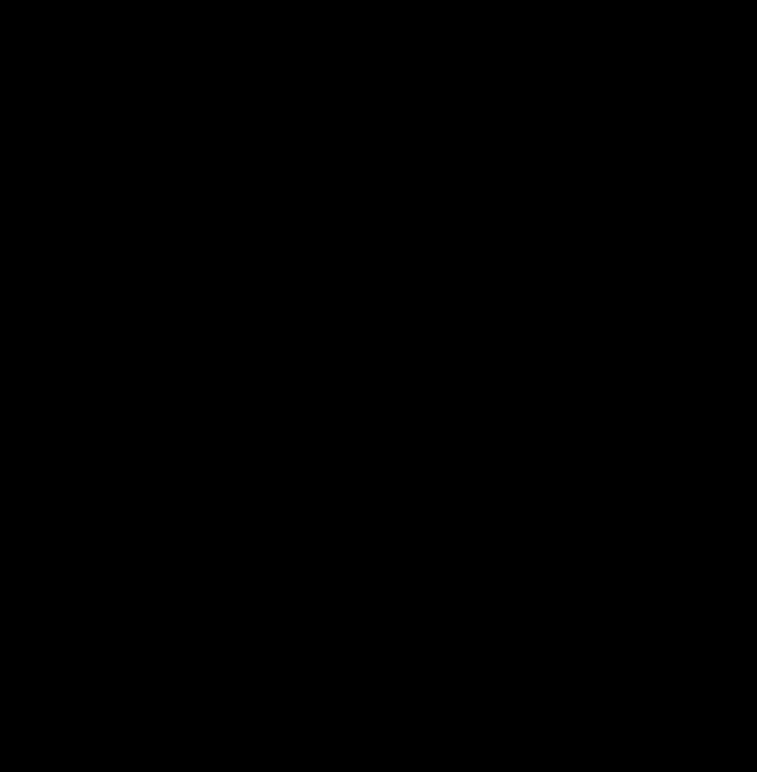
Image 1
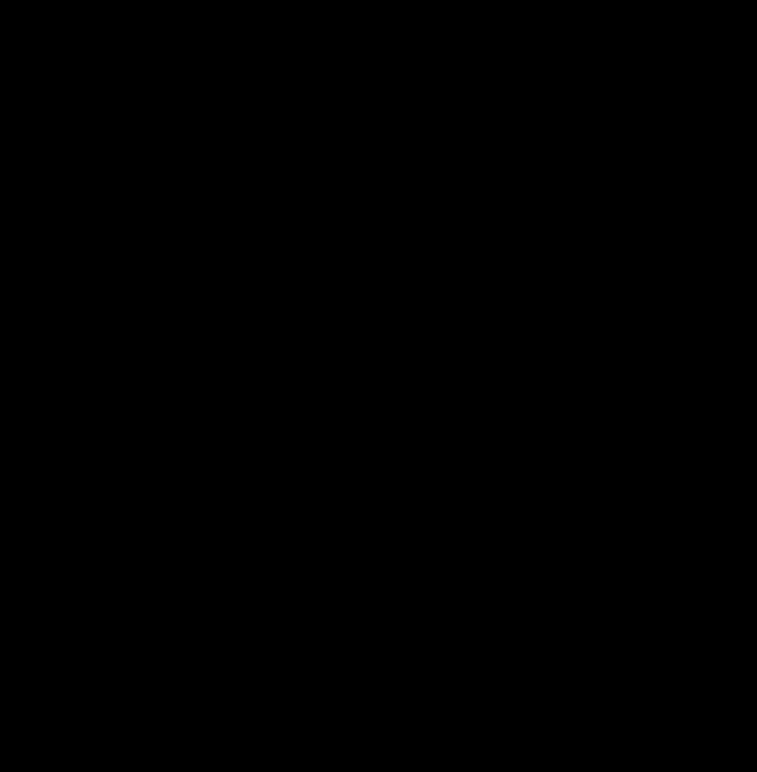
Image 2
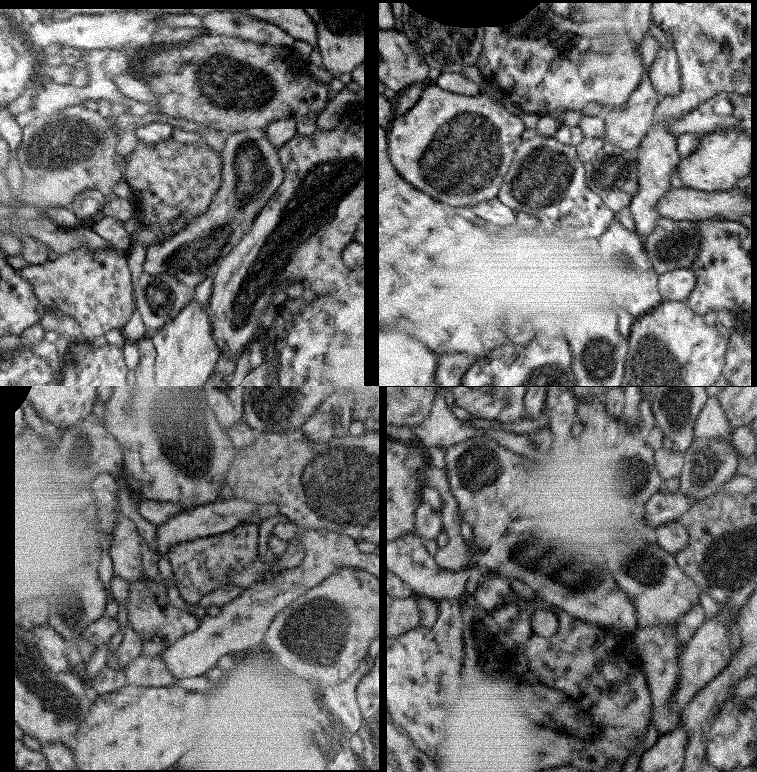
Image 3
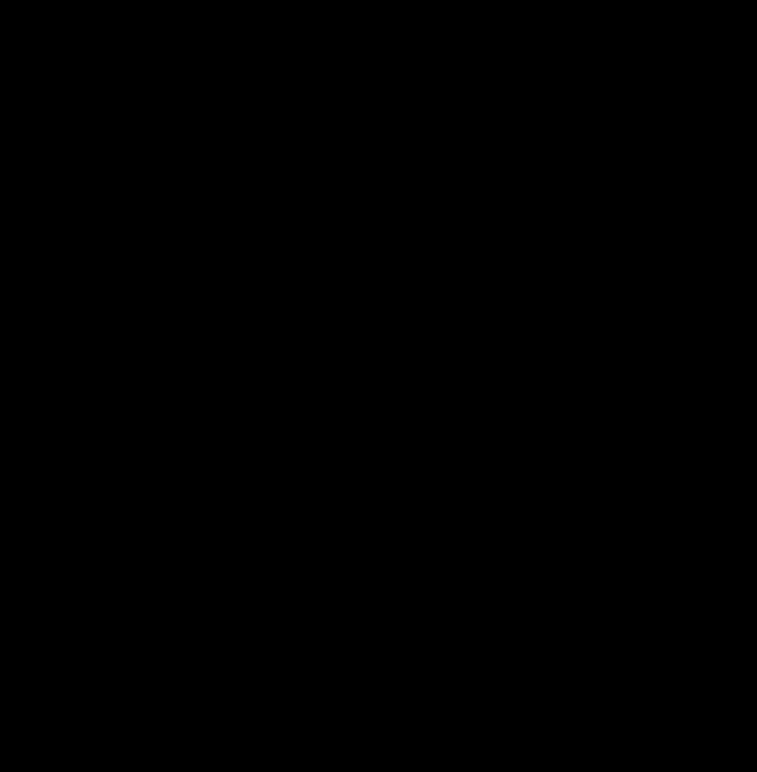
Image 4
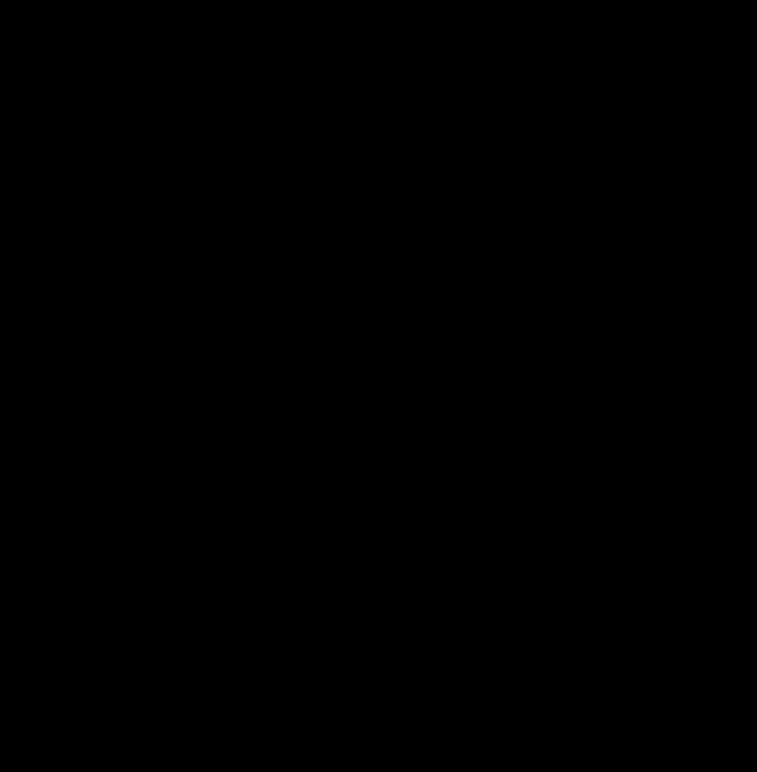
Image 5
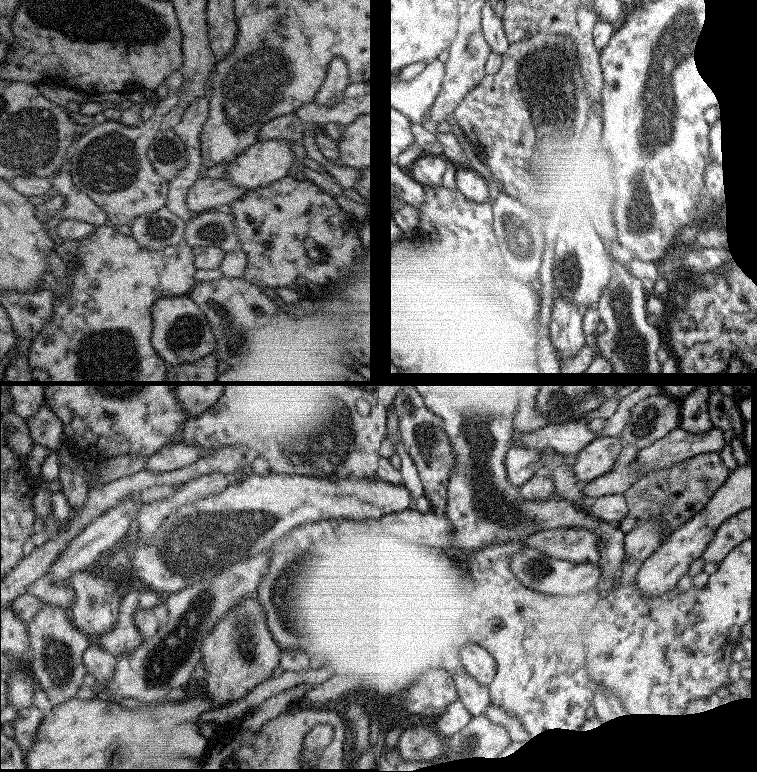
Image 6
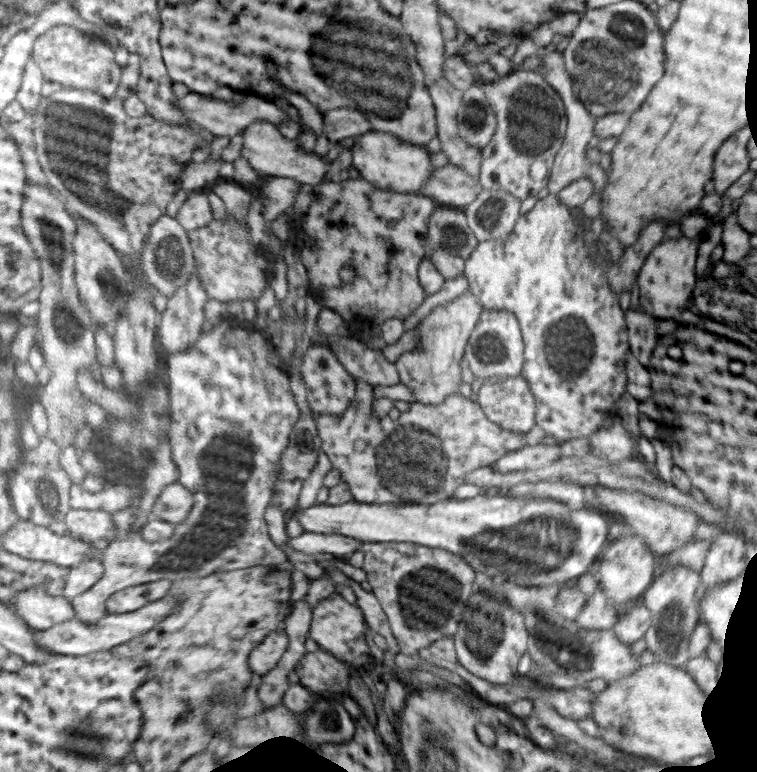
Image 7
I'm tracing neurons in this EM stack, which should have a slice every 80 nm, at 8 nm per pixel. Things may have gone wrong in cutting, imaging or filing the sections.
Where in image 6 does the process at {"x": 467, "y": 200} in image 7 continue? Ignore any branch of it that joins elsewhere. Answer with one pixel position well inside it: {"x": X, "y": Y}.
{"x": 208, "y": 195}

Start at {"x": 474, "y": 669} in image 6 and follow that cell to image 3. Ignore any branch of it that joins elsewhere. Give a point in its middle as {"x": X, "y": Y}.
{"x": 540, "y": 704}

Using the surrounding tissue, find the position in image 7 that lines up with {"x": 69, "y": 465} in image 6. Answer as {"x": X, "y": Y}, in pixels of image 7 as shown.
{"x": 629, "y": 428}

